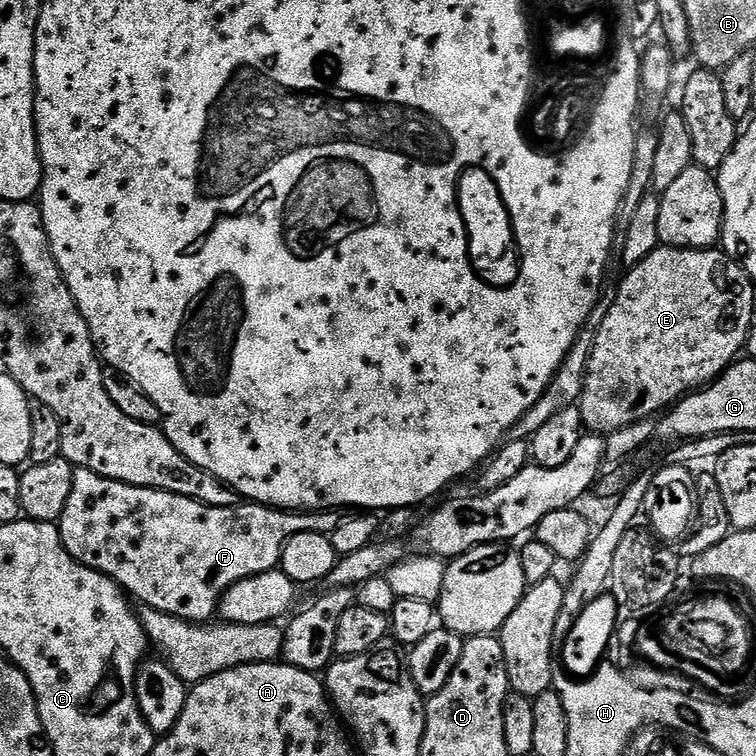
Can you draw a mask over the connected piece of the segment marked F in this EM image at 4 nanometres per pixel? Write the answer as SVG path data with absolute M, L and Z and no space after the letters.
M76 468L70 502L66 502L58 527L64 549L79 564L111 578L133 601L183 620L208 622L217 615L220 600L234 582L273 571L279 565L282 550L291 536L299 532L331 534L341 519L341 513L336 510L281 510L255 502L206 506L173 492L139 488Z

